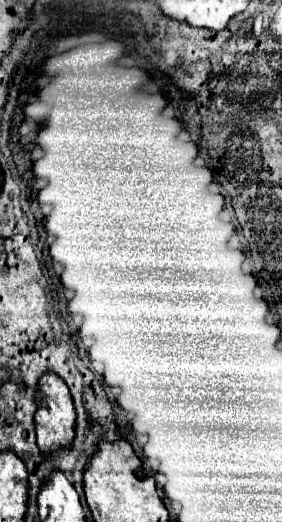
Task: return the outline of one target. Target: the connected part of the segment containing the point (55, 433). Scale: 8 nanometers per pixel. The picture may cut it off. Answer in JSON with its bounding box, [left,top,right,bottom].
[35,372,75,452]

